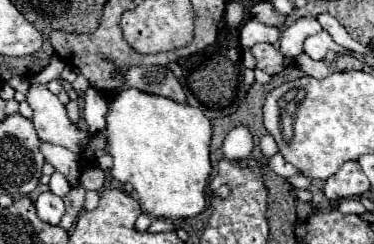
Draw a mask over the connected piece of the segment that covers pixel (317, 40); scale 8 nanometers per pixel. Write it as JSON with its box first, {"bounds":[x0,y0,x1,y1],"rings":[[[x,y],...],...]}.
{"bounds":[303,31,346,59],"rings":[[[321,31],[317,35],[311,35],[305,39],[303,43],[303,51],[311,57],[311,59],[325,59],[325,55],[329,49],[333,49],[336,53],[344,53],[346,50],[344,47],[337,45],[331,35],[327,31]]]}

